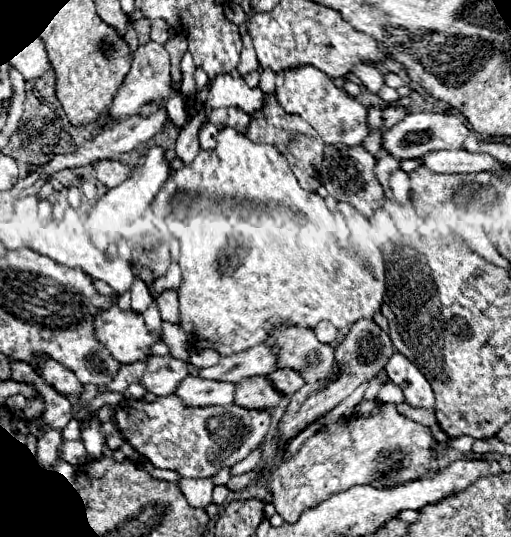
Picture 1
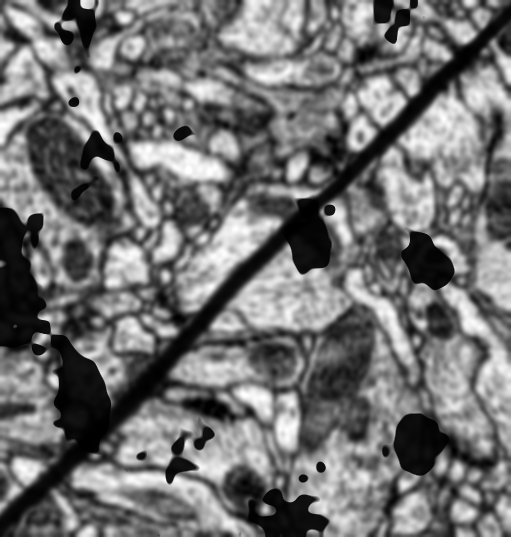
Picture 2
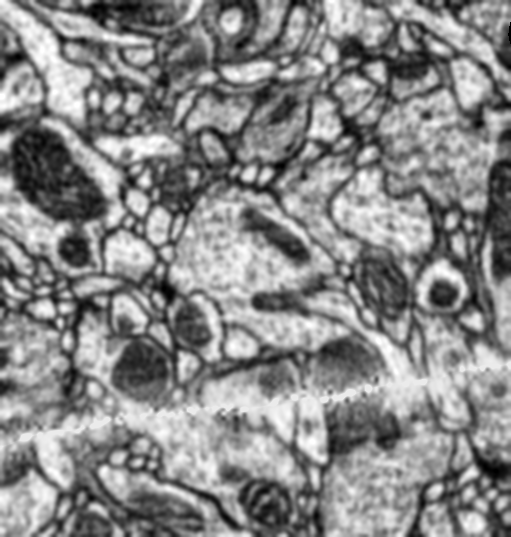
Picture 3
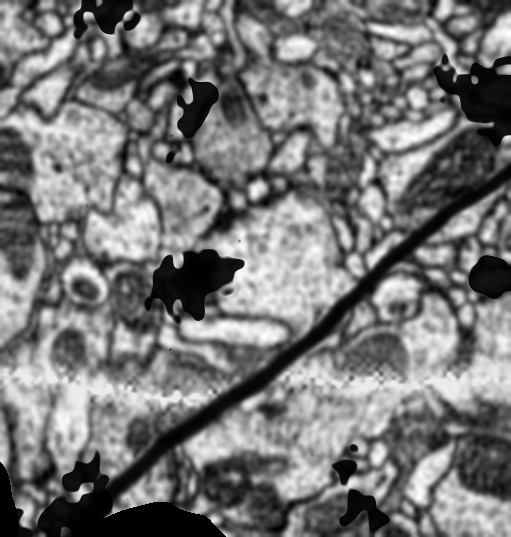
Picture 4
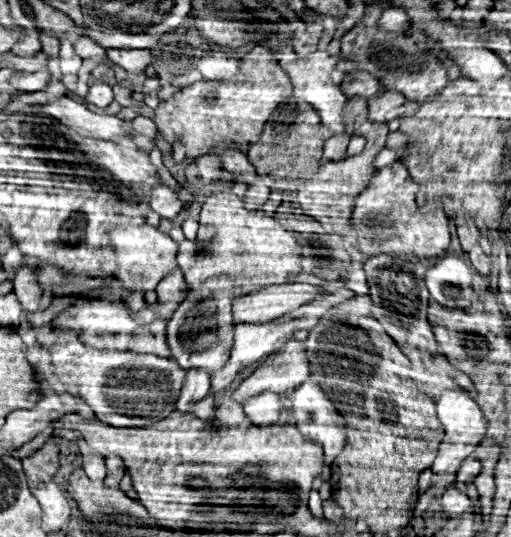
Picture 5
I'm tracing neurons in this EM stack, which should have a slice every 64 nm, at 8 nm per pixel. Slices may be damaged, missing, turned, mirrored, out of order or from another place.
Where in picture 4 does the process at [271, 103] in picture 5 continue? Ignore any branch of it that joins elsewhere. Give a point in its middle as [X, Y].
[285, 99]

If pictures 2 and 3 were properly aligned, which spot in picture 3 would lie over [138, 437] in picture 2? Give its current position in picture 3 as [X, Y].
[172, 450]

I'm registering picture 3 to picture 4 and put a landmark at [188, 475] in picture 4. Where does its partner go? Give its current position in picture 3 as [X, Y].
[306, 503]

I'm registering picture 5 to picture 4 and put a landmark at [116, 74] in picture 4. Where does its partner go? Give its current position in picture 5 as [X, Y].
[416, 60]

